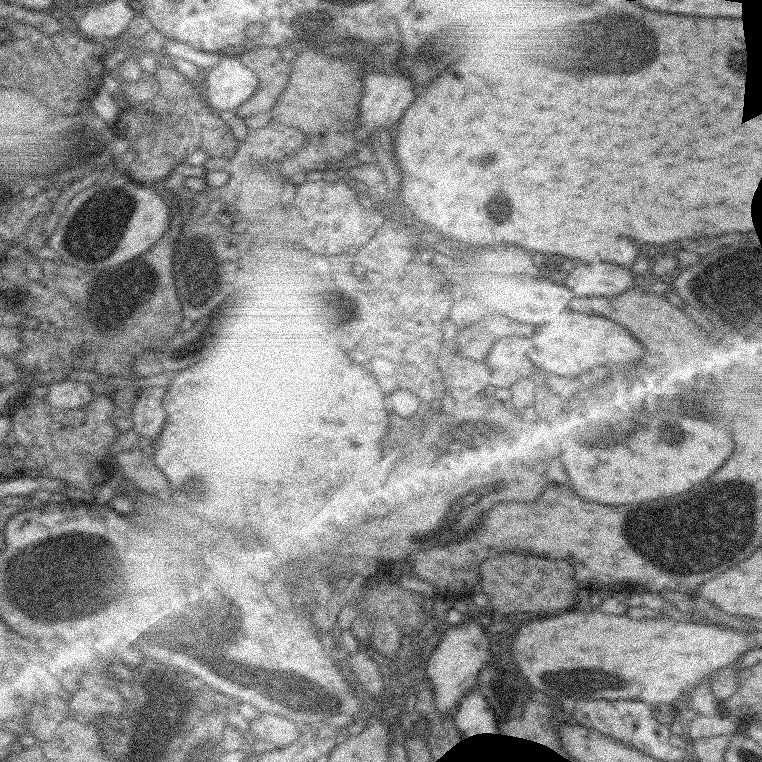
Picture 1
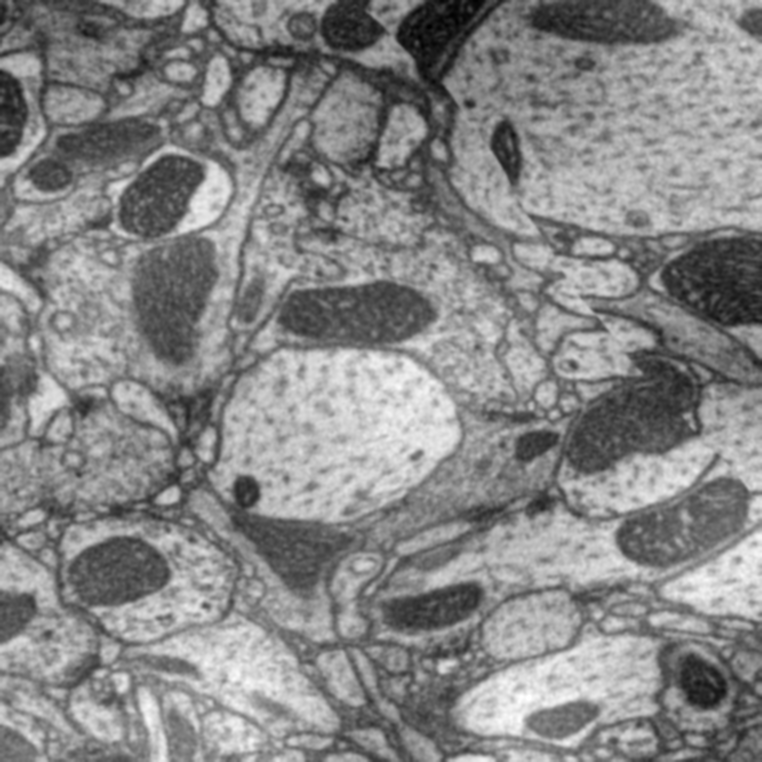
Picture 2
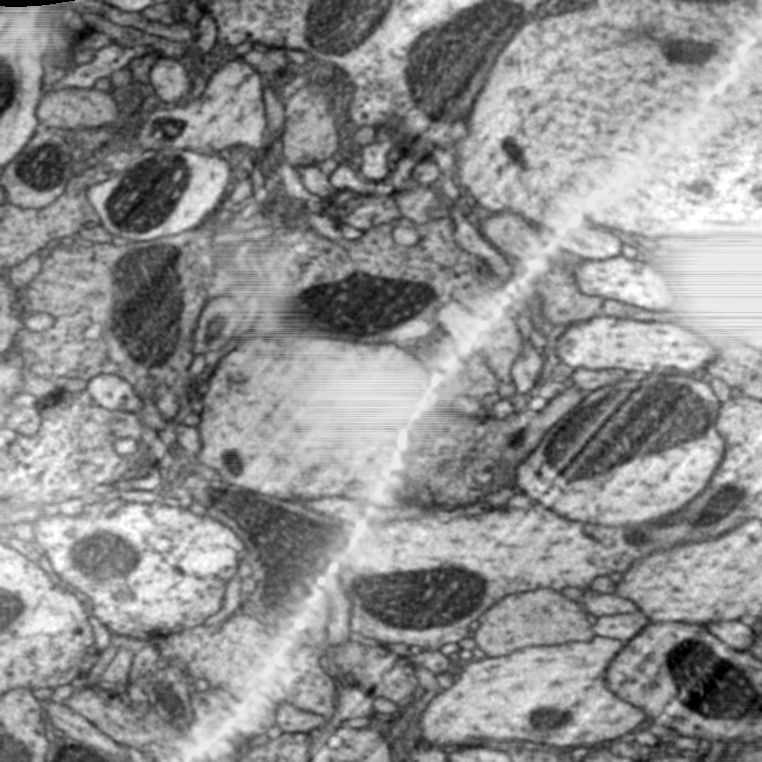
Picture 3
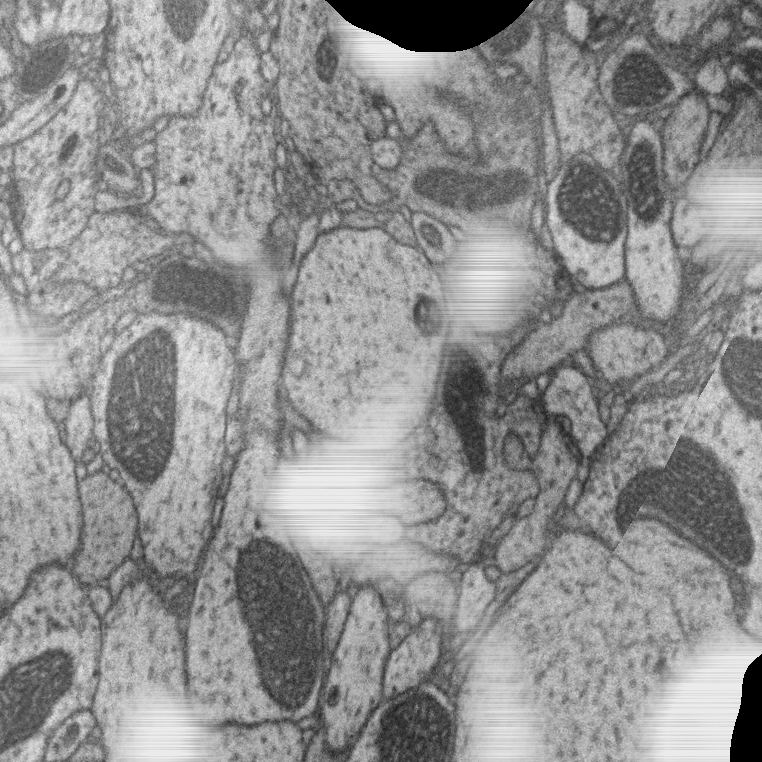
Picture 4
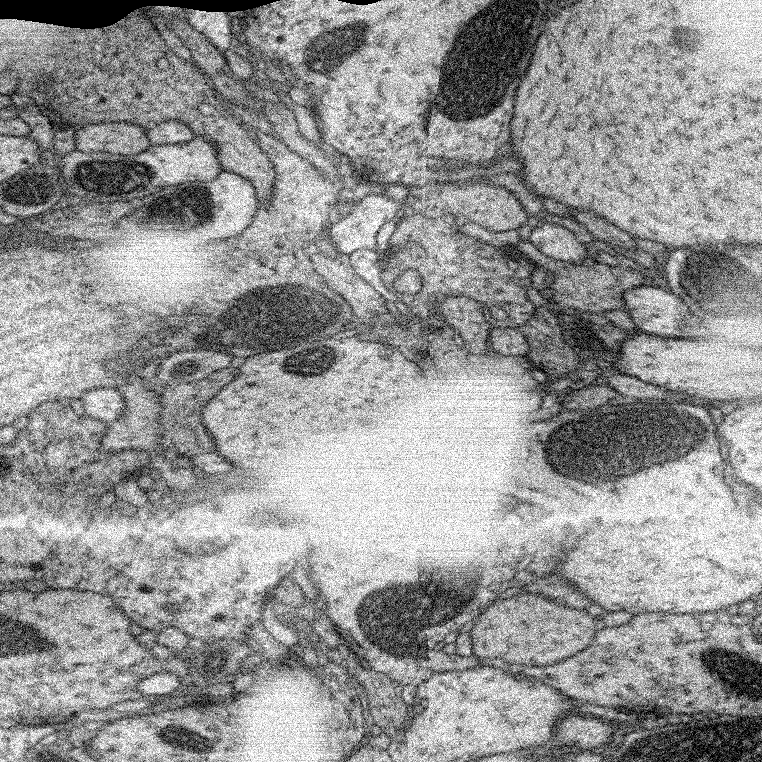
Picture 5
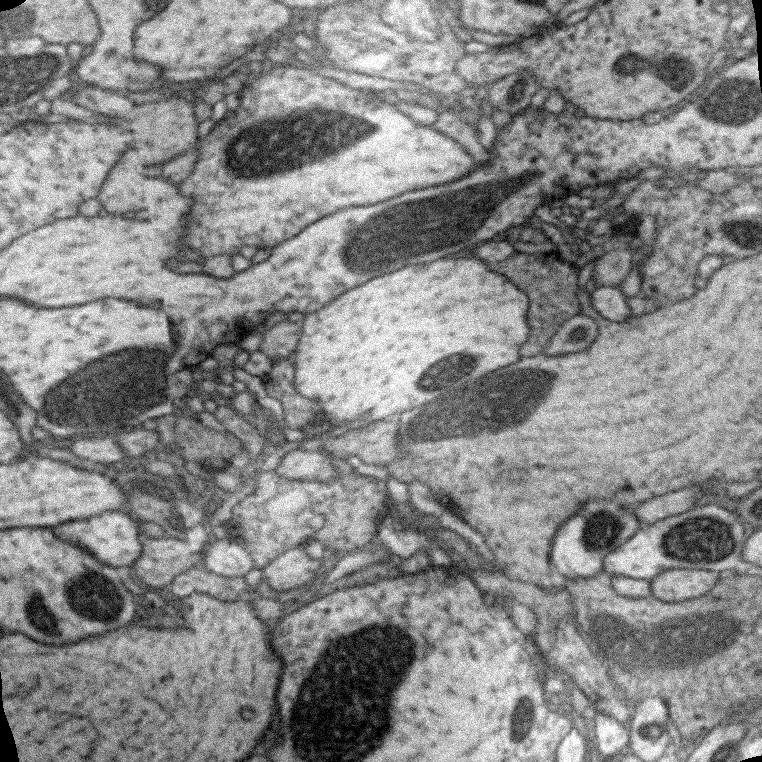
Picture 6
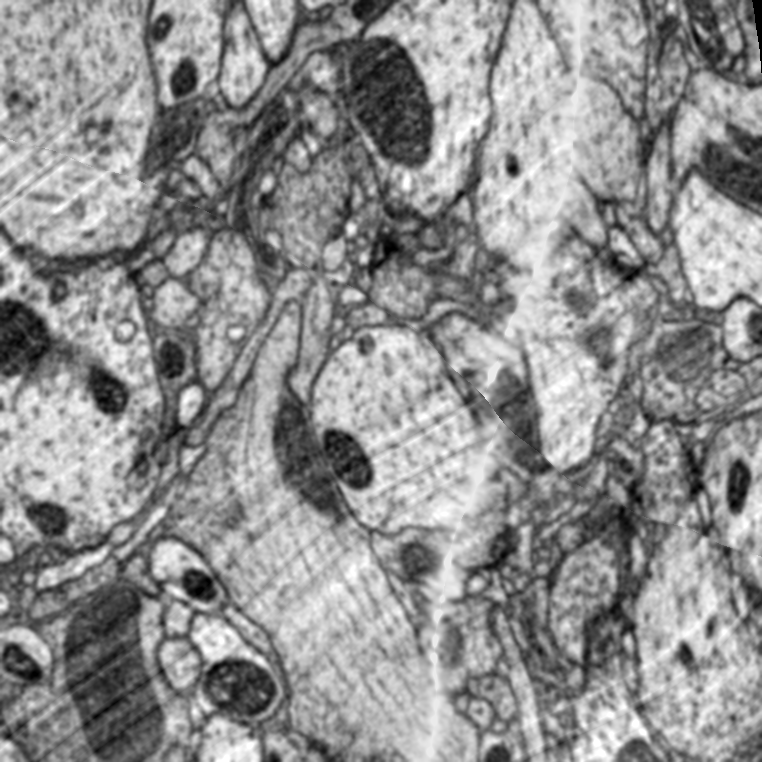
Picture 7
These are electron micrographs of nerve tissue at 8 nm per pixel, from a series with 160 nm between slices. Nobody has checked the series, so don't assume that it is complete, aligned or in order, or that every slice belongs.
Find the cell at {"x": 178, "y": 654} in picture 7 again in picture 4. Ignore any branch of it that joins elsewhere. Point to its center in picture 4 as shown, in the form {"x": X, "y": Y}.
{"x": 684, "y": 131}

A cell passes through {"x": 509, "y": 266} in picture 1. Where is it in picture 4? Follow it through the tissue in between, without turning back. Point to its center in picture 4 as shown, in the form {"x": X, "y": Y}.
{"x": 557, "y": 460}

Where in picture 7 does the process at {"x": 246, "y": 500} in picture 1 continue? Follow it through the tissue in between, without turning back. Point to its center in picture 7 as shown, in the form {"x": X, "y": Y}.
{"x": 393, "y": 428}

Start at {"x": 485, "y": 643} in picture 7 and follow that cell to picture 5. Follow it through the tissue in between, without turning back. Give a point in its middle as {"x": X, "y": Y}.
{"x": 192, "y": 365}

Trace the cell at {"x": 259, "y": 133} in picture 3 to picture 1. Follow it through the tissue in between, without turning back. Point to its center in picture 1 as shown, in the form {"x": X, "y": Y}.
{"x": 231, "y": 82}

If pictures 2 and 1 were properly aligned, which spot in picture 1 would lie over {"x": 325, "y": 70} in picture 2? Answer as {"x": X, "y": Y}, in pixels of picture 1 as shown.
{"x": 284, "y": 74}

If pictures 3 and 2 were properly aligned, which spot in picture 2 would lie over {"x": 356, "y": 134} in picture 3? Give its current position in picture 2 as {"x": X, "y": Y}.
{"x": 375, "y": 143}

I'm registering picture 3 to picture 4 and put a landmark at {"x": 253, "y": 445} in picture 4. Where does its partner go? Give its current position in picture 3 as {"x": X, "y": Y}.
{"x": 460, "y": 480}

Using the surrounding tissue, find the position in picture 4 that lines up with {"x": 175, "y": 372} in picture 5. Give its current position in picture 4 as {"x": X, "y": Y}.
{"x": 416, "y": 216}

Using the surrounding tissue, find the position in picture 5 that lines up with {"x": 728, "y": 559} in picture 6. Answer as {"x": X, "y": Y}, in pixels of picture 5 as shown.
{"x": 76, "y": 157}

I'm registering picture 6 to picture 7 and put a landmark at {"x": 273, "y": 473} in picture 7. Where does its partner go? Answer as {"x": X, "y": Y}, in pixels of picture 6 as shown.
{"x": 461, "y": 435}

